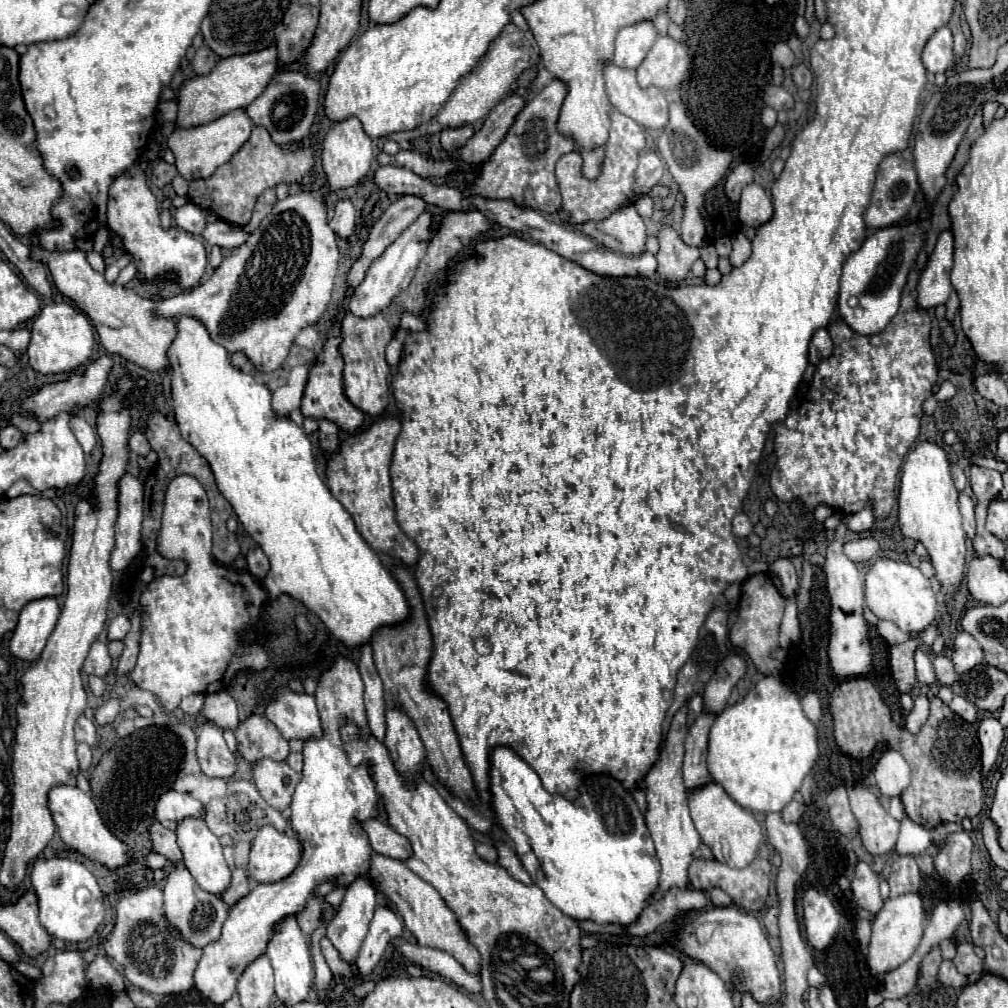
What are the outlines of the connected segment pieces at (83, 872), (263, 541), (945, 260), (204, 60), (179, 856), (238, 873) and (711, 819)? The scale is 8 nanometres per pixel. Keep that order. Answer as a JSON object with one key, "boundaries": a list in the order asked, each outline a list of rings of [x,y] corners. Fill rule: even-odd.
{"boundaries":[[[[37,857],[31,865],[31,885],[39,901],[39,921],[51,937],[67,943],[79,943],[93,937],[99,923],[103,921],[103,893],[85,865],[61,859],[61,857]]],[[[179,317],[177,319],[177,337],[169,349],[169,367],[171,367],[171,375],[173,375],[173,385],[171,385],[171,393],[173,393],[173,409],[175,409],[175,419],[177,419],[177,425],[179,425],[179,431],[183,435],[185,441],[189,441],[211,465],[213,473],[215,473],[215,481],[217,481],[217,487],[221,491],[221,495],[231,503],[233,511],[237,513],[239,521],[243,523],[245,531],[259,543],[259,547],[263,549],[263,553],[267,555],[269,563],[271,563],[271,571],[267,573],[267,577],[263,579],[263,587],[269,595],[269,599],[277,599],[279,593],[287,593],[295,599],[299,599],[307,609],[311,609],[313,613],[319,615],[319,619],[325,623],[325,627],[329,629],[329,633],[333,637],[337,637],[345,647],[353,649],[353,647],[363,647],[367,643],[371,643],[371,637],[373,633],[379,629],[379,627],[391,627],[391,625],[399,625],[403,621],[409,619],[411,615],[411,607],[407,603],[407,597],[405,593],[401,591],[399,583],[393,579],[393,575],[383,567],[381,559],[377,557],[377,553],[367,545],[367,541],[361,537],[361,533],[357,531],[355,527],[355,521],[353,517],[349,515],[349,511],[331,495],[331,491],[327,489],[327,485],[321,481],[321,477],[317,475],[317,469],[315,469],[315,459],[313,459],[313,447],[311,447],[311,441],[307,437],[307,433],[303,431],[303,427],[299,427],[297,423],[293,423],[291,419],[287,417],[277,417],[273,407],[271,407],[271,391],[265,387],[265,385],[259,385],[253,375],[245,375],[241,373],[239,369],[235,369],[231,365],[231,355],[221,347],[217,345],[215,341],[211,341],[205,325],[201,321],[197,321],[195,317]]],[[[941,231],[935,251],[931,253],[925,271],[921,273],[917,291],[919,291],[919,305],[923,309],[937,307],[945,303],[953,291],[949,273],[953,267],[953,233]]],[[[203,45],[203,47],[199,47],[197,53],[195,53],[193,71],[195,71],[197,75],[207,75],[207,73],[217,65],[217,61],[219,61],[219,57],[217,57],[207,45]]],[[[153,821],[153,825],[151,825],[151,841],[153,841],[153,851],[165,855],[171,863],[183,861],[183,853],[177,845],[175,831],[163,827],[159,821]]],[[[237,867],[233,869],[233,879],[231,879],[231,889],[227,889],[227,893],[223,893],[223,901],[227,905],[235,905],[235,901],[239,901],[241,897],[245,897],[249,893],[251,885],[249,885],[249,877],[247,871]]],[[[715,781],[695,789],[689,793],[689,809],[691,809],[691,817],[693,823],[703,839],[703,843],[713,851],[715,859],[729,865],[729,867],[747,867],[759,851],[761,839],[763,839],[763,831],[761,825],[757,823],[757,819],[753,817],[751,811],[739,807],[721,785],[717,785]],[[723,845],[729,847],[727,851],[727,859],[723,855]]]]}

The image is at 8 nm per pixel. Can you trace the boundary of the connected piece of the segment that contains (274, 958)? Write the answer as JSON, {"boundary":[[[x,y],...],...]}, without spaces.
{"boundary":[[[287,917],[287,921],[279,925],[279,933],[271,937],[271,945],[267,945],[265,955],[271,959],[271,965],[275,971],[275,993],[279,1001],[287,1007],[291,1007],[293,1003],[305,1001],[309,997],[311,983],[313,983],[313,959],[311,959],[307,937],[299,929],[295,917]]]}

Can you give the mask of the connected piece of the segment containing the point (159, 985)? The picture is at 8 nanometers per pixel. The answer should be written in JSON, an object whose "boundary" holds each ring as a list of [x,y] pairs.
{"boundary":[[[157,887],[131,891],[121,897],[117,903],[117,921],[113,927],[111,937],[105,941],[107,955],[121,963],[125,969],[125,977],[137,985],[139,989],[153,993],[153,995],[169,995],[169,993],[187,993],[193,989],[193,971],[201,959],[201,949],[195,949],[193,945],[187,945],[171,925],[167,925],[167,919],[163,917],[163,891]]]}

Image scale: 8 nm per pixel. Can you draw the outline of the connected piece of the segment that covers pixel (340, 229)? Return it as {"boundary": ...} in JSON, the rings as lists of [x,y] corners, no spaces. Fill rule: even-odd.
{"boundary":[[[349,199],[337,203],[333,219],[329,221],[329,227],[341,239],[347,239],[353,233],[353,229],[355,229],[355,209],[353,209]]]}

